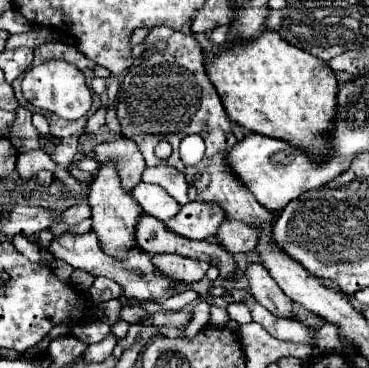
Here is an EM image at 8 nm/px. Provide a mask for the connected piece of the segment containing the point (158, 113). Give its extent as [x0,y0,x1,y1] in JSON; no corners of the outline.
[117,27,271,245]

